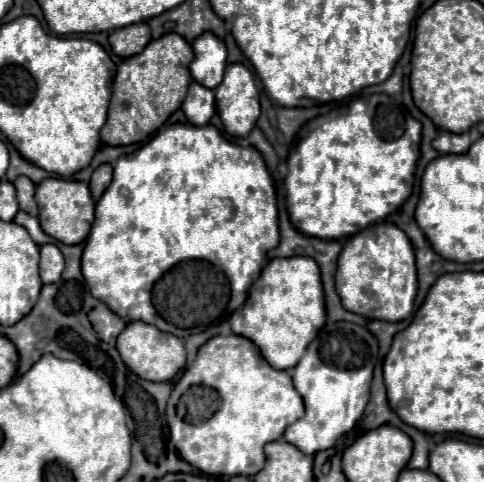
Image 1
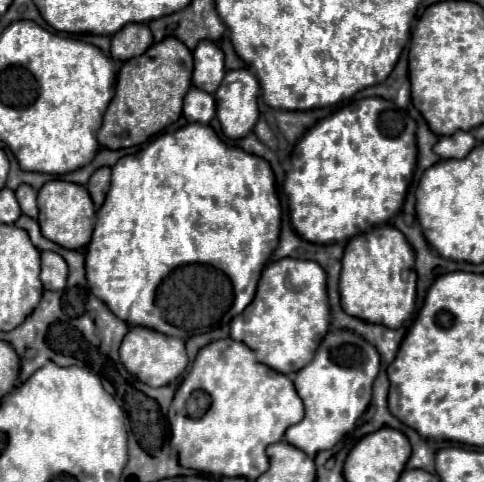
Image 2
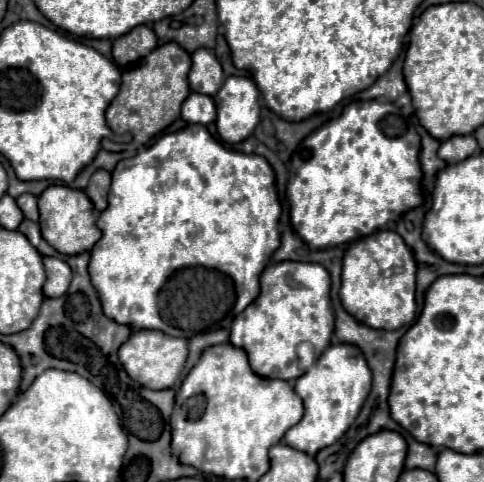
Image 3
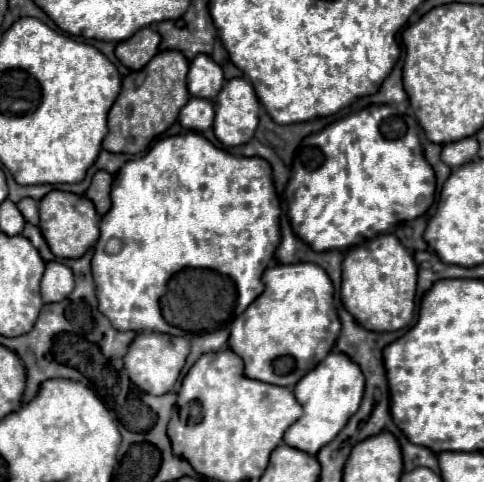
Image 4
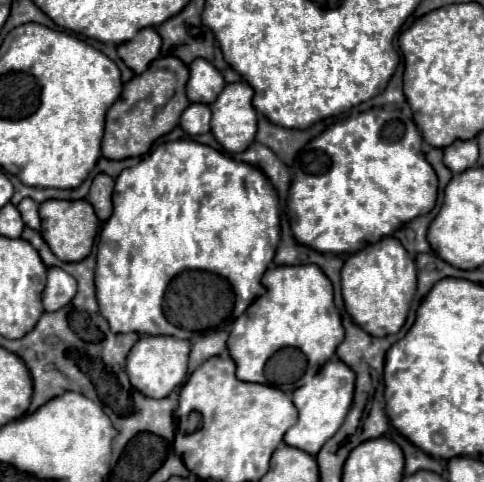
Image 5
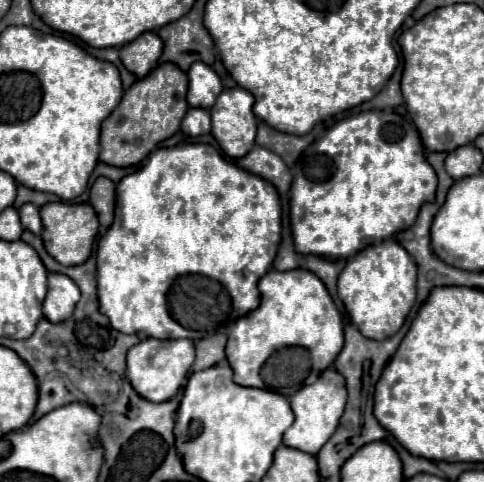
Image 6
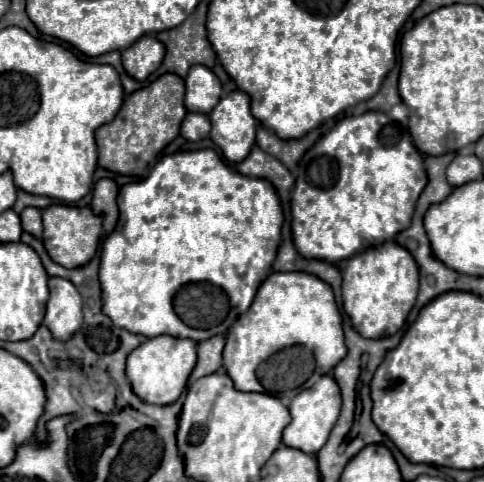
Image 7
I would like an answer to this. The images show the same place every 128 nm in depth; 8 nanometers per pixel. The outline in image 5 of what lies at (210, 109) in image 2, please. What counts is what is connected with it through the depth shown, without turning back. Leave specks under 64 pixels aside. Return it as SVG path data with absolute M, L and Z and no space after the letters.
M190 104L182 112L180 126L190 136L210 132L210 108L206 104Z

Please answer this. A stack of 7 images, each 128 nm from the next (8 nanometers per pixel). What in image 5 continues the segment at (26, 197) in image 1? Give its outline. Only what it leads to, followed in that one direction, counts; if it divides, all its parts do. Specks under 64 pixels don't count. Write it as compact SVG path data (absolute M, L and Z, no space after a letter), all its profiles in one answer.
M24 198L20 204L20 214L22 214L22 220L26 226L30 226L32 230L40 230L40 216L38 216L38 204L30 198Z

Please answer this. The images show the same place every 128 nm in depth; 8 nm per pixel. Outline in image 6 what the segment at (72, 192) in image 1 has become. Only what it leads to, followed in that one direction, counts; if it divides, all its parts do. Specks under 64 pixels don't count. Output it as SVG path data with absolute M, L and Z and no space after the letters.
M50 202L40 208L42 216L42 240L52 258L56 258L64 266L84 264L84 260L92 254L92 246L98 234L98 218L90 204L68 204L68 202Z

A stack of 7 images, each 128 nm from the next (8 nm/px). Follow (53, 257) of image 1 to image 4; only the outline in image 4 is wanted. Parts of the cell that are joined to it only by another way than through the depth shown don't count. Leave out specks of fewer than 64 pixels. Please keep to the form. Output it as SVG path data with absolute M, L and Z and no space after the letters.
M48 262L42 282L40 282L40 292L42 292L44 304L64 300L72 292L72 288L74 288L72 270L60 262Z

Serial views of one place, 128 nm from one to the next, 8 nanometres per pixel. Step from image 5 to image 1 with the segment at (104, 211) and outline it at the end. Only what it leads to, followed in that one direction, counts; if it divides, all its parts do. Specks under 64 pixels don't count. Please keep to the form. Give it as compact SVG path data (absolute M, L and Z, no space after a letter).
M102 164L94 170L92 178L90 178L90 194L94 200L100 200L100 196L104 194L104 188L108 188L108 184L112 182L112 166L110 164Z

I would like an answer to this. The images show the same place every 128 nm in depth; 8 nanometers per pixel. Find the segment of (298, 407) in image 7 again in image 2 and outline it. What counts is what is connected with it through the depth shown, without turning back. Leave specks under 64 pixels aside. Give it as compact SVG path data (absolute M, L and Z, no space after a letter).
M350 330L328 332L312 362L296 374L294 386L306 406L306 416L302 422L286 430L286 440L308 456L316 456L318 452L332 448L354 428L356 420L366 410L372 396L372 382L378 370L380 354L376 348L372 348L372 344Z

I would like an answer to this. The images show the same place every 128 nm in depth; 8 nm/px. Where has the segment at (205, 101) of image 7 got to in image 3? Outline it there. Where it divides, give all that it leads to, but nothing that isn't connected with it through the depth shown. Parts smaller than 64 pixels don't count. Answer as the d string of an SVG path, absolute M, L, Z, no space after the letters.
M198 48L192 54L192 70L188 74L188 82L192 92L214 96L220 90L224 82L224 72L220 62L210 50Z

